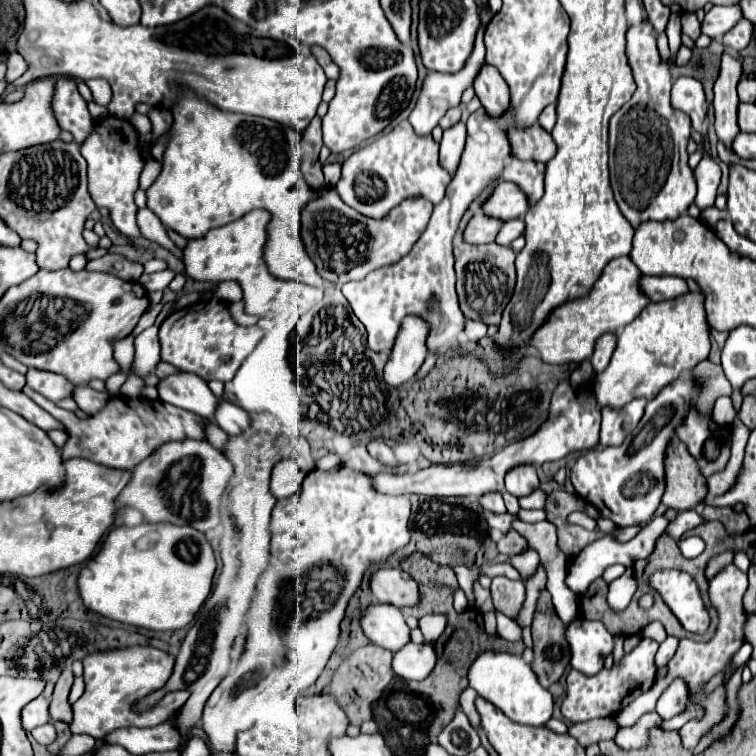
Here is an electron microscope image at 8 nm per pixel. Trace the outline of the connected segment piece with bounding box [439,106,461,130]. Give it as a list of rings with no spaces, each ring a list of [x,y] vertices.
[[[455,106],[455,108],[451,108],[451,110],[447,110],[447,112],[445,112],[445,116],[441,118],[439,126],[445,130],[445,128],[453,126],[453,124],[455,124],[459,118],[461,118],[461,108],[459,108],[459,106]]]

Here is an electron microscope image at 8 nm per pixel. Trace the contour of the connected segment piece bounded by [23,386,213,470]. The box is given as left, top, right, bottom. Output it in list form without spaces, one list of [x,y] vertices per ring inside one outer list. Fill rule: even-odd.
[[[25,386],[23,392],[31,400],[41,404],[59,422],[65,424],[67,434],[69,434],[69,440],[61,450],[65,460],[67,458],[87,458],[87,460],[93,460],[93,462],[103,464],[107,468],[129,470],[169,440],[185,440],[185,438],[207,440],[205,438],[205,424],[213,422],[213,420],[201,418],[193,412],[187,412],[183,408],[177,408],[173,404],[161,402],[159,398],[157,398],[157,414],[155,414],[155,402],[147,402],[143,398],[141,400],[131,400],[131,398],[123,400],[121,396],[109,398],[109,402],[105,404],[103,410],[99,410],[97,414],[81,420],[73,412],[63,410],[55,402],[47,400],[43,394],[37,394],[35,390],[29,390],[29,386]]]

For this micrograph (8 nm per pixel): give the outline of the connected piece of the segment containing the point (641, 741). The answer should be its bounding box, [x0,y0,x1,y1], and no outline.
[615,714,663,750]

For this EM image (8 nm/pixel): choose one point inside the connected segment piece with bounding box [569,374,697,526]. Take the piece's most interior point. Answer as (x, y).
(625, 483)

